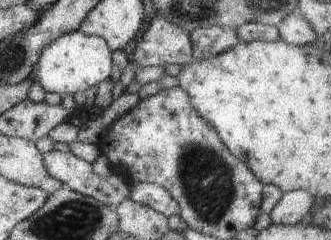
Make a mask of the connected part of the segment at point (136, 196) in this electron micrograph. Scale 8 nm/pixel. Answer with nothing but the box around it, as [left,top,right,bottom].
[127,183,179,217]

